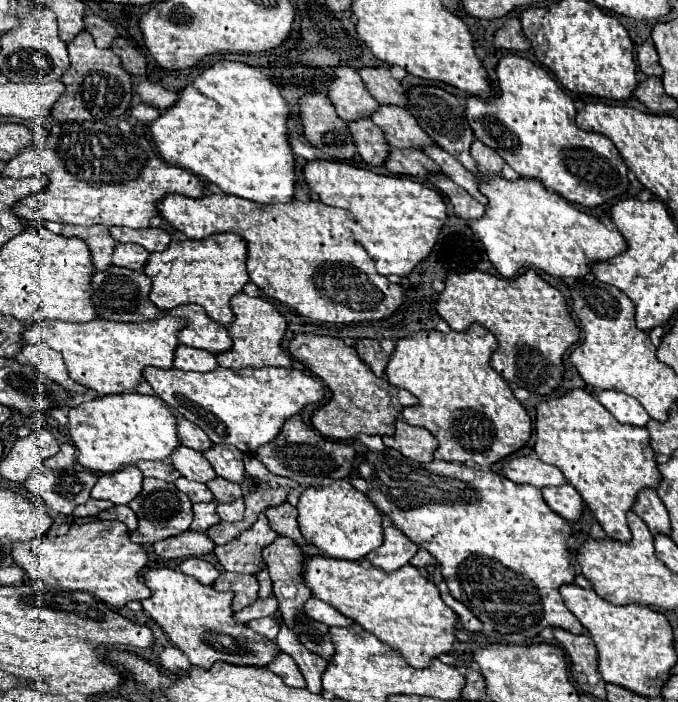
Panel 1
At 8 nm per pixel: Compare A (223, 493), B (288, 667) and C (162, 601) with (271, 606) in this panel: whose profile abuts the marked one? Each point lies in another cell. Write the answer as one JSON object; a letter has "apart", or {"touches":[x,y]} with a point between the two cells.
{"A":"apart","B":"apart","C":{"touches":[237,620]}}

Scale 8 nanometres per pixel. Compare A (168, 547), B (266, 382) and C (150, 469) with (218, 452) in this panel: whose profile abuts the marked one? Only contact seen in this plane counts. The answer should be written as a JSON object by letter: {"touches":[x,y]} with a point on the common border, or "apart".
{"A":"apart","B":{"touches":[231,445]},"C":"apart"}

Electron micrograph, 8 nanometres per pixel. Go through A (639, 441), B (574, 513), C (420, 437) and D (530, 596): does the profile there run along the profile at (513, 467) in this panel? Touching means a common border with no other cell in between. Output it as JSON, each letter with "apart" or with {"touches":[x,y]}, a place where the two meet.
{"A":{"touches":[551,464]},"B":{"touches":[553,486]},"C":"apart","D":{"touches":[520,483]}}

